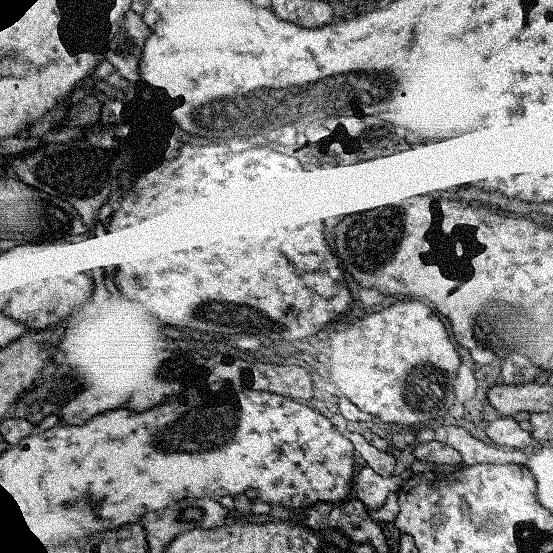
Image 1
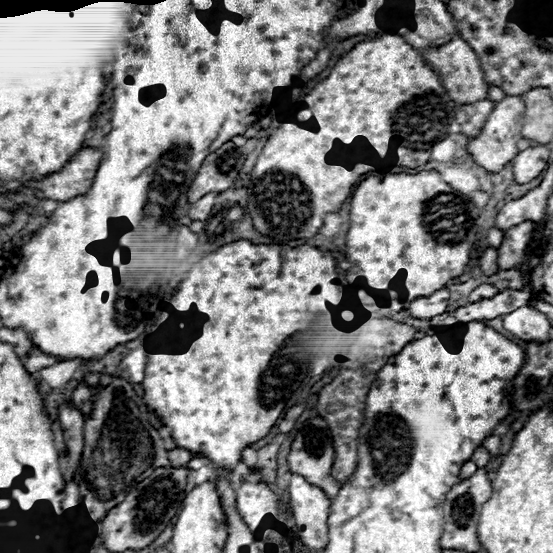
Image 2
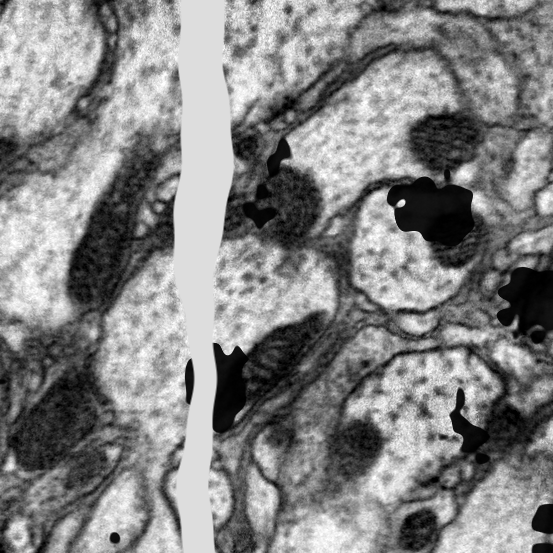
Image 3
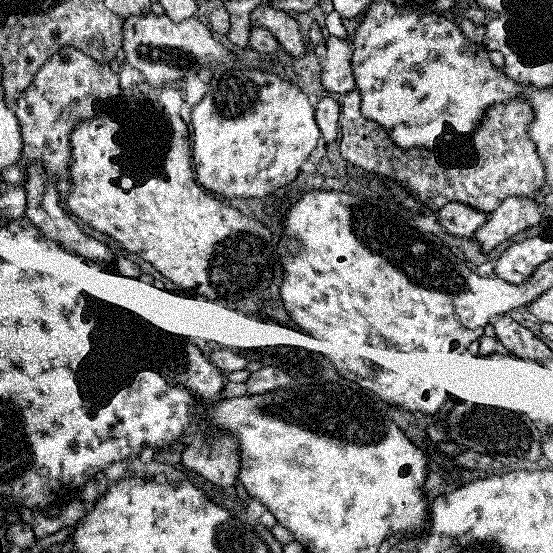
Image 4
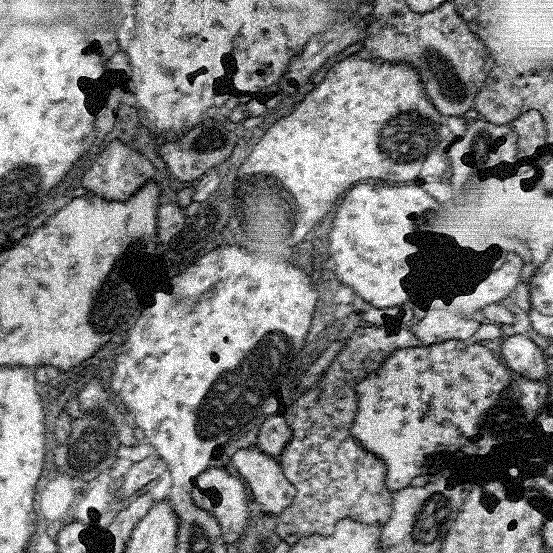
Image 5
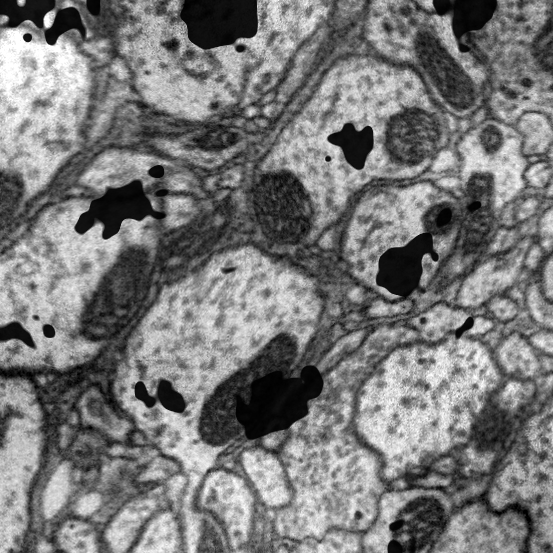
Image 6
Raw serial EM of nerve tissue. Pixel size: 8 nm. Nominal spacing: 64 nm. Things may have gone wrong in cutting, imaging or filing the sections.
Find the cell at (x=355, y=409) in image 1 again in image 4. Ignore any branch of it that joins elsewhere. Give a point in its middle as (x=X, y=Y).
(x=327, y=114)

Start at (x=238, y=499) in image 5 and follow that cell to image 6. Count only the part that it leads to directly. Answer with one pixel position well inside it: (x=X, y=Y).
(x=230, y=498)

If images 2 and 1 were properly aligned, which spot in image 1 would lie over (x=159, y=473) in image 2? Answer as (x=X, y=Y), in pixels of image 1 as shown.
(x=70, y=212)

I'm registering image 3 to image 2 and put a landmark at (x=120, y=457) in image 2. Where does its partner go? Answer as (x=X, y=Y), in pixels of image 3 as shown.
(x=57, y=423)

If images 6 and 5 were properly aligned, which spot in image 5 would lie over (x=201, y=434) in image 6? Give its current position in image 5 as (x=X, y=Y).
(x=194, y=431)

